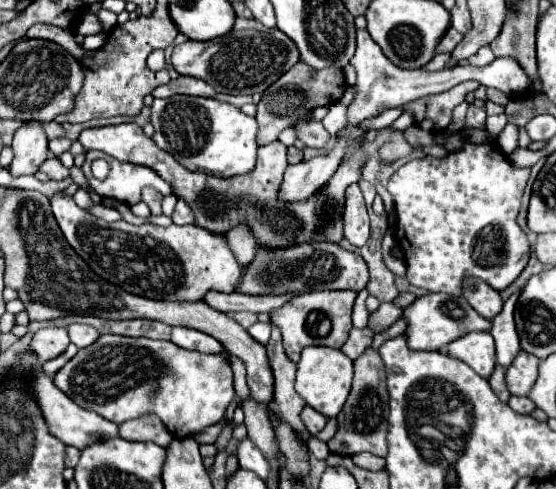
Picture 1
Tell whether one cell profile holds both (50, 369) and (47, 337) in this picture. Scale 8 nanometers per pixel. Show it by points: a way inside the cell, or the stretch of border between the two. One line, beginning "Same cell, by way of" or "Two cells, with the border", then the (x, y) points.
Two cells, with the border (40, 366), (44, 365), (48, 360), (60, 356), (71, 343)

